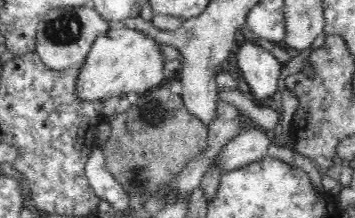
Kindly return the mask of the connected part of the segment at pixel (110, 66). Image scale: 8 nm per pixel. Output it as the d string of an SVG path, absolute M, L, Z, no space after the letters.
M123 27L110 29L96 38L85 61L80 67L76 81L76 94L82 102L105 102L112 97L148 92L158 88L163 80L163 55L157 50L155 39L145 36L141 30Z

